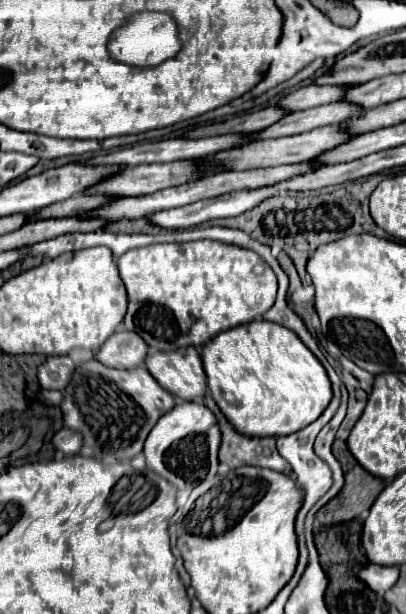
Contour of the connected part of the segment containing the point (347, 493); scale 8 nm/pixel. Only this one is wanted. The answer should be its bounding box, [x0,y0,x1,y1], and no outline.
[316,439,384,525]

